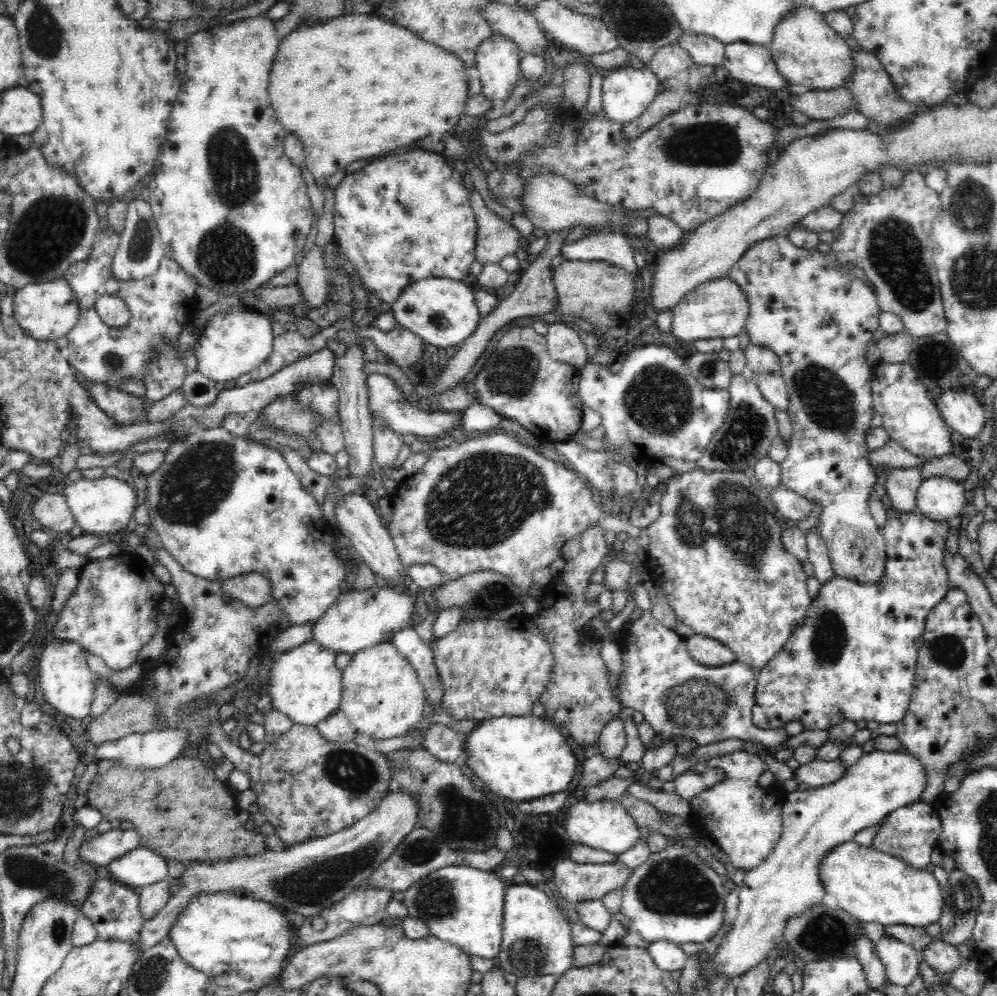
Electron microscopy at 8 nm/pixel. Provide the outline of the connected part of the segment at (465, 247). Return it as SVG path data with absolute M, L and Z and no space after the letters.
M417 147L403 154L385 155L384 153L384 156L374 157L364 168L346 174L342 182L338 184L334 191L335 243L348 255L350 262L355 266L358 276L361 278L363 286L376 294L380 301L392 305L395 298L398 298L398 294L408 284L423 278L449 278L450 280L461 281L464 276L468 276L468 266L475 261L475 231L477 229L470 203L470 193L464 186L463 177L455 167L450 166L443 154Z

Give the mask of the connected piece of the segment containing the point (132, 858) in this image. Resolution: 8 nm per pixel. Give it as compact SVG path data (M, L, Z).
M141 846L113 860L105 870L120 884L142 888L169 877L167 864L165 858Z

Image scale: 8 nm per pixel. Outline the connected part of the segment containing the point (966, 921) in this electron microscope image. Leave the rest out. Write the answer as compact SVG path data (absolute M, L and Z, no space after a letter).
M958 868L948 874L948 884L941 889L940 939L952 946L972 940L975 911L980 904L978 885Z

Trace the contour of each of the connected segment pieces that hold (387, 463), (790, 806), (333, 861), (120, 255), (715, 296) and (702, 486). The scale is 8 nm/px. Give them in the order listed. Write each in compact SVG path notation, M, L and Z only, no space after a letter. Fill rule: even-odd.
M376 419L373 422L374 455L376 467L395 468L394 464L403 447L402 438L400 438L392 429L382 427L380 421Z
M874 750L864 753L859 761L846 768L838 779L827 786L815 787L806 792L787 793L783 799L780 808L782 836L768 858L745 874L742 886L739 887L739 913L734 921L734 928L730 928L720 948L711 958L709 970L713 968L713 974L725 974L736 980L746 970L764 961L772 948L776 948L783 940L786 918L800 914L802 910L808 910L810 906L822 902L825 894L818 879L818 864L824 858L824 854L834 846L852 840L859 830L879 824L893 810L920 802L924 790L928 788L925 766L913 754L902 751Z
M402 791L394 792L394 794L388 794L378 804L373 813L368 814L361 821L355 822L352 826L337 833L329 834L327 837L313 838L302 842L302 844L287 846L282 852L268 850L265 853L251 857L238 857L227 861L218 861L211 865L210 863L192 863L188 865L184 875L179 878L182 890L178 894L172 895L166 906L156 916L142 925L135 937L136 949L142 954L145 950L150 950L164 938L167 938L170 926L174 924L175 918L178 918L178 912L182 910L182 906L186 906L186 902L198 892L236 893L238 890L243 890L246 897L259 901L264 900L267 903L273 902L283 906L286 910L299 912L302 916L314 917L325 908L352 894L366 878L370 878L370 874L378 868L378 864L382 864L392 854L395 846L402 842L402 838L416 824L416 814L418 814L416 800L416 798L411 798L411 796L404 794Z
M138 198L130 202L127 207L125 228L120 235L119 248L113 258L112 272L118 280L140 280L152 276L160 266L160 261L165 257L164 246L160 232L153 218L151 206Z
M726 277L697 286L692 292L686 294L672 311L674 317L670 332L680 340L690 342L738 336L746 322L749 305L746 294L742 294L740 287Z
M697 468L693 472L676 475L663 486L663 489L657 494L655 501L660 505L660 516L656 519L656 522L645 528L649 536L649 547L646 551L648 557L645 563L645 570L649 574L649 579L653 580L654 584L663 590L677 616L679 624L684 624L684 626L691 628L695 635L706 636L722 643L724 647L733 652L735 657L734 662L748 666L753 670L753 674L756 677L759 674L759 670L762 670L768 663L768 660L777 655L777 652L782 649L786 638L802 622L802 618L804 618L804 614L811 604L810 594L806 590L807 576L802 569L802 563L786 550L781 541L782 520L774 511L769 511L762 505L760 499L752 492L752 483L750 483L748 476L739 472L706 472ZM727 600L732 600L732 602L738 604L736 612L729 612L725 609Z

